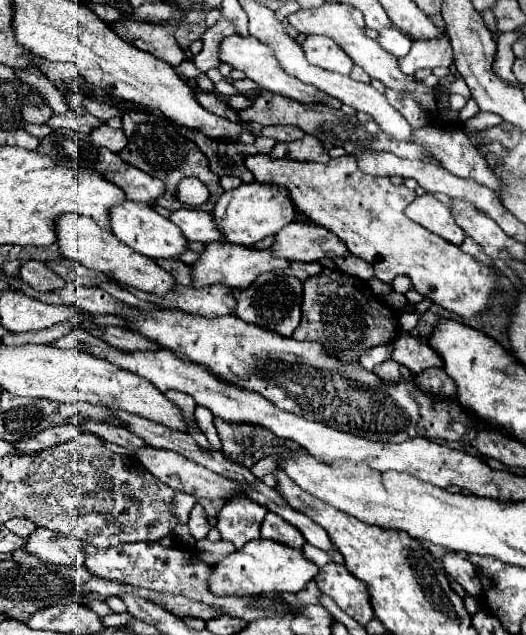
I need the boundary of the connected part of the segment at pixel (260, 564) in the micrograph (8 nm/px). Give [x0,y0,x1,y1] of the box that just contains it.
[209,539,319,595]

